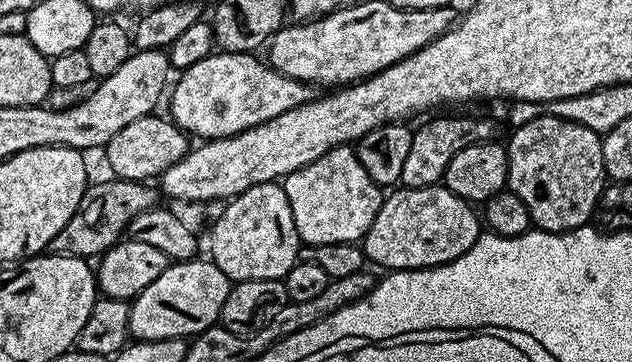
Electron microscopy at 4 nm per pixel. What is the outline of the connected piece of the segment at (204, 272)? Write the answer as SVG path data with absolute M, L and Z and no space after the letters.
M197 256L188 262L173 261L162 274L136 295L130 304L129 335L139 340L166 338L191 339L220 321L222 304L230 289L230 280L210 260Z

